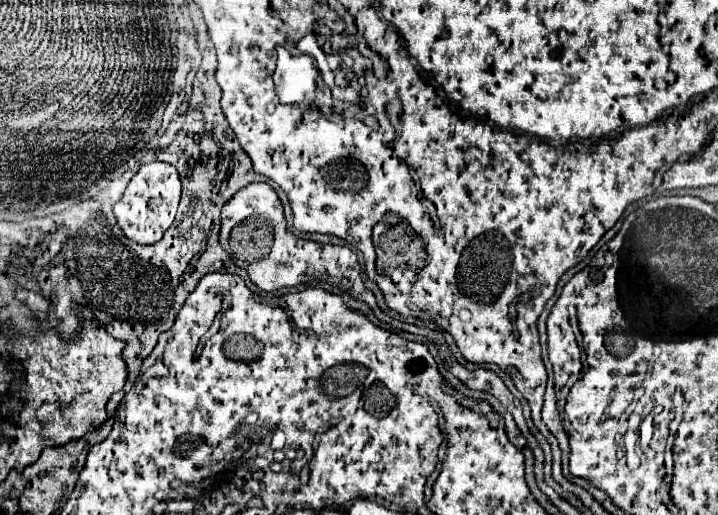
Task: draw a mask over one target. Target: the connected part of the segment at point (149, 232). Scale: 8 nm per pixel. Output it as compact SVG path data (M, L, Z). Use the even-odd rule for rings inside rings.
M148 162L144 164L134 178L130 180L124 196L114 204L114 216L124 236L136 244L150 246L162 238L162 234L174 222L178 202L182 194L182 182L178 170L166 162Z

